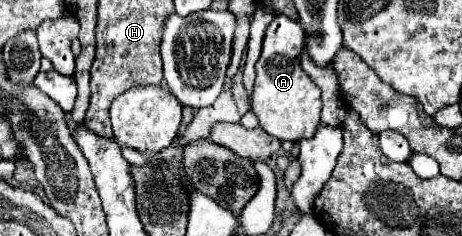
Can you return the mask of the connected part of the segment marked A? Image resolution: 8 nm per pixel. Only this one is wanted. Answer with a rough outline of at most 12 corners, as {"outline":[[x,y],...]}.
{"outline":[[277,16],[251,96],[279,140],[313,136],[321,90],[301,70],[303,28]]}

